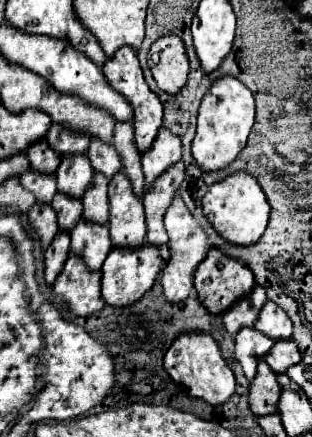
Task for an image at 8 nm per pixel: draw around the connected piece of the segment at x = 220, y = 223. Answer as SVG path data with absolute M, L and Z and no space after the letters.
M239 171L209 187L207 195L203 195L203 213L227 241L235 245L251 245L257 243L263 235L271 207L257 179L247 171Z

